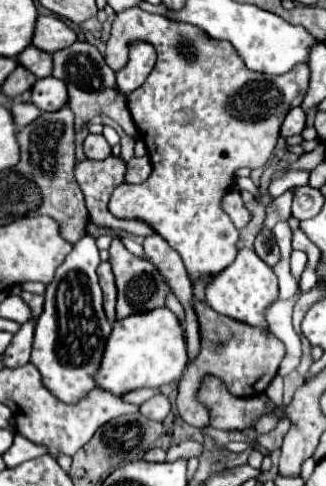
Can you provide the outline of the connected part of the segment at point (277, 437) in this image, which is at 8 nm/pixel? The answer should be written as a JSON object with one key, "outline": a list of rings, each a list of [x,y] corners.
{"outline":[[[288,418],[279,420],[277,427],[269,434],[262,435],[259,438],[259,444],[267,450],[280,449],[283,443],[283,438],[289,431],[291,422]]]}

